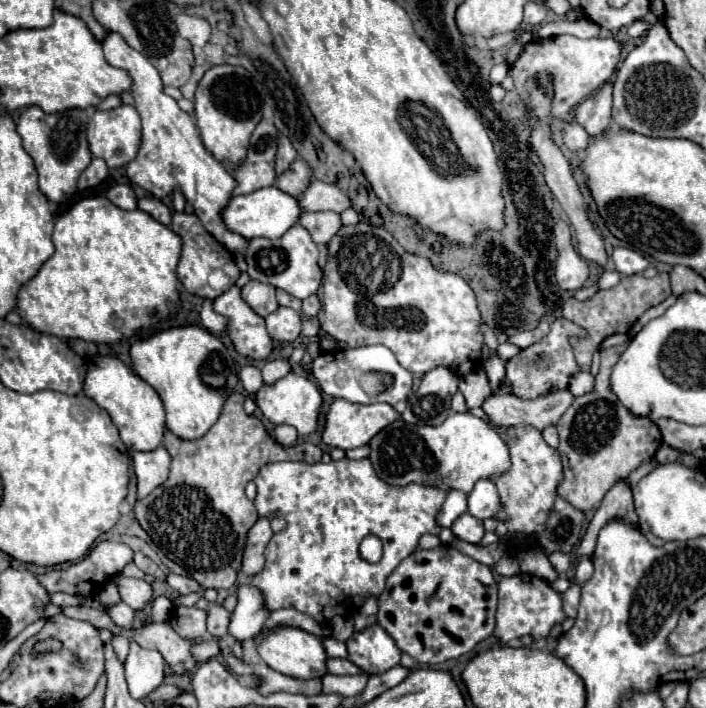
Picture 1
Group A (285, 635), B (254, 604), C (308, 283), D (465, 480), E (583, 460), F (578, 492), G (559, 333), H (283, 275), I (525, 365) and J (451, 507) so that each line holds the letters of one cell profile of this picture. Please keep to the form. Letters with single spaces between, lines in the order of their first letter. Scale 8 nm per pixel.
A
B
C H
D
E F
G I
J

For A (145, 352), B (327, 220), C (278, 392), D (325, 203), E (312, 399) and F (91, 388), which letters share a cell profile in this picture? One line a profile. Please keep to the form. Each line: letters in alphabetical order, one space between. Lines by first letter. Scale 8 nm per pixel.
A
B
C E
D
F

